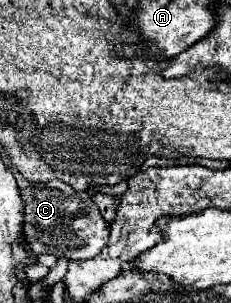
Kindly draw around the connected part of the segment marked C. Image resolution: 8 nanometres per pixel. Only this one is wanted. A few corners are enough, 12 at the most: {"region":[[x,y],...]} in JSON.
{"region":[[61,180],[21,192],[25,248],[97,256],[111,224]]}

